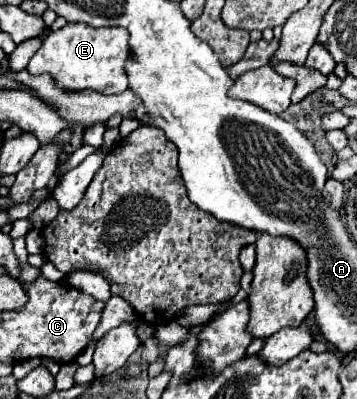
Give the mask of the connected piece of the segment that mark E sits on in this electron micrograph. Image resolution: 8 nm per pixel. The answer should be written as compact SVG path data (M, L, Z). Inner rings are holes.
M67 23L59 31L51 31L39 51L31 57L27 71L31 75L49 73L55 85L63 91L83 91L93 89L103 95L123 93L127 89L127 75L125 75L125 61L129 47L127 29L121 27L103 27L95 29L83 23Z

